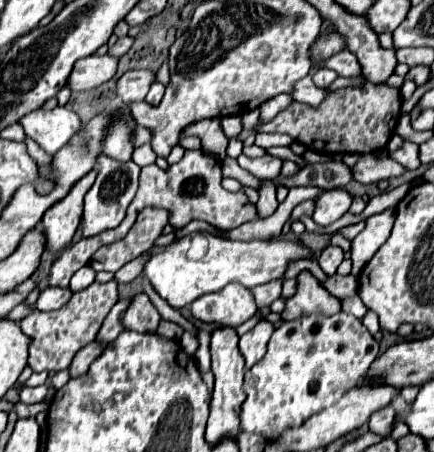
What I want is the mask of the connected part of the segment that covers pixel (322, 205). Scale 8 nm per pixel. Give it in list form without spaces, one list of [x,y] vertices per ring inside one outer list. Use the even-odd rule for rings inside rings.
[[[326,190],[318,200],[312,214],[312,220],[318,226],[328,226],[348,212],[352,196],[344,190]]]

